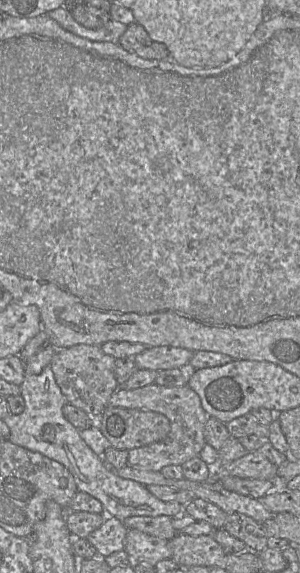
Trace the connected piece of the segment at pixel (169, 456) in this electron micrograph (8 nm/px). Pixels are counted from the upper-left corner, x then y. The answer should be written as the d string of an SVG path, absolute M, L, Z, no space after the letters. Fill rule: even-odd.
M152 383L136 389L120 387L111 396L109 406L155 411L165 415L170 421L171 429L164 440L128 451L128 465L131 467L161 471L170 465L182 466L187 461L200 456L206 444L204 429L209 416L203 409L198 394L188 385L166 387Z

